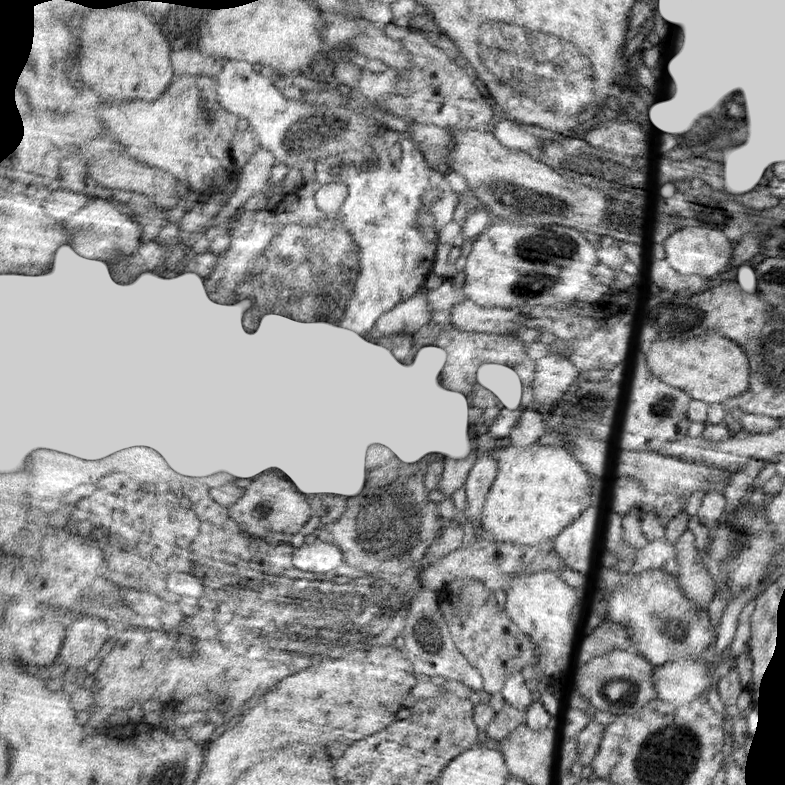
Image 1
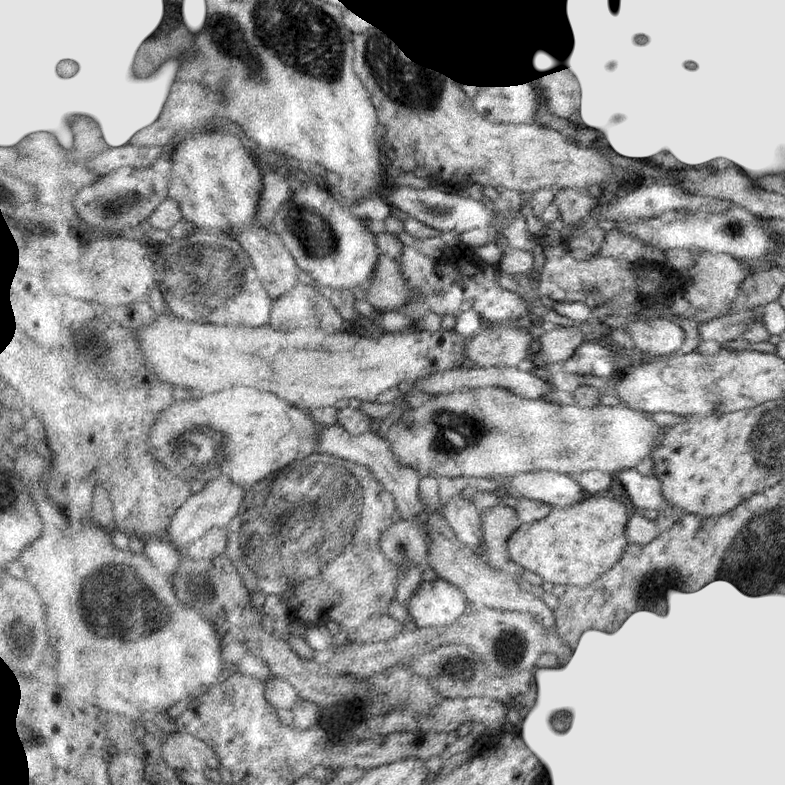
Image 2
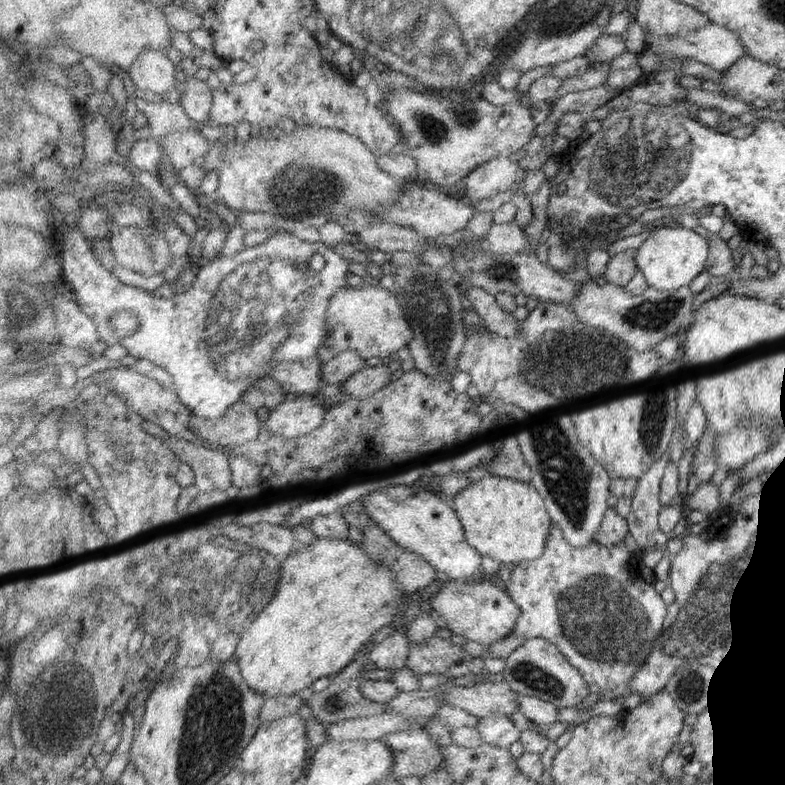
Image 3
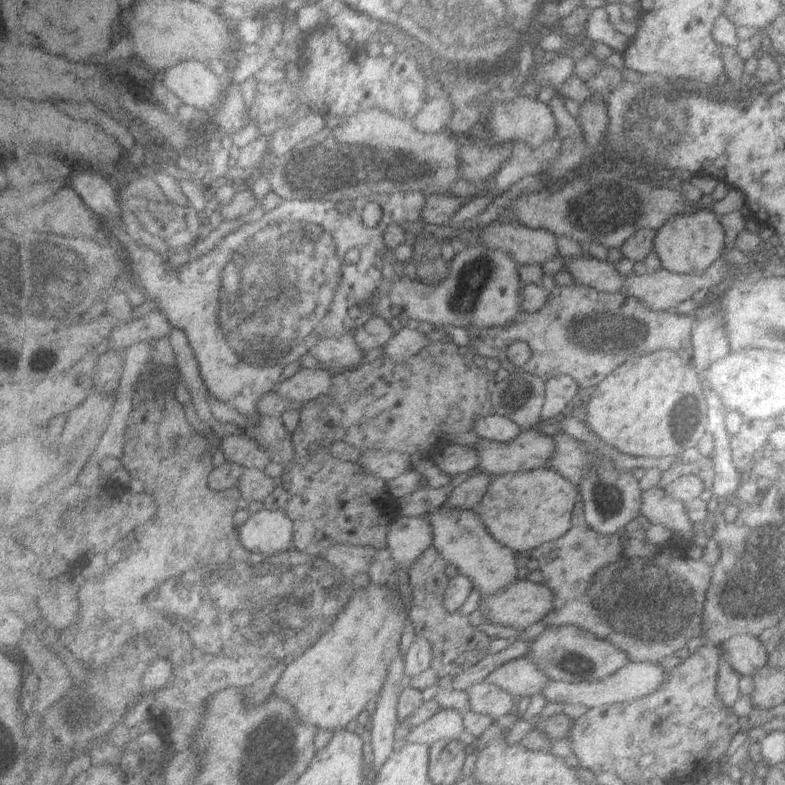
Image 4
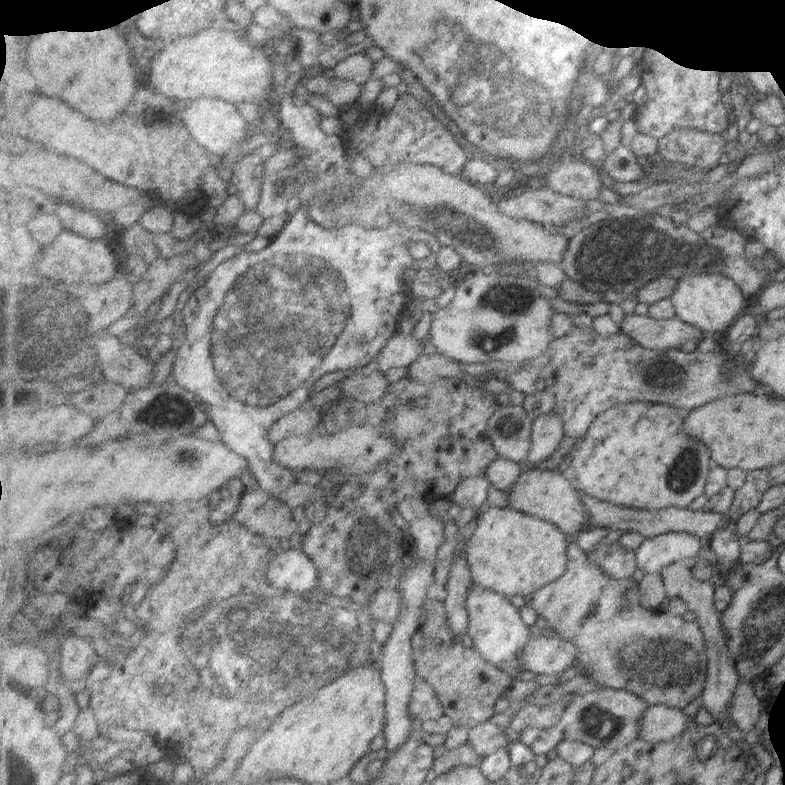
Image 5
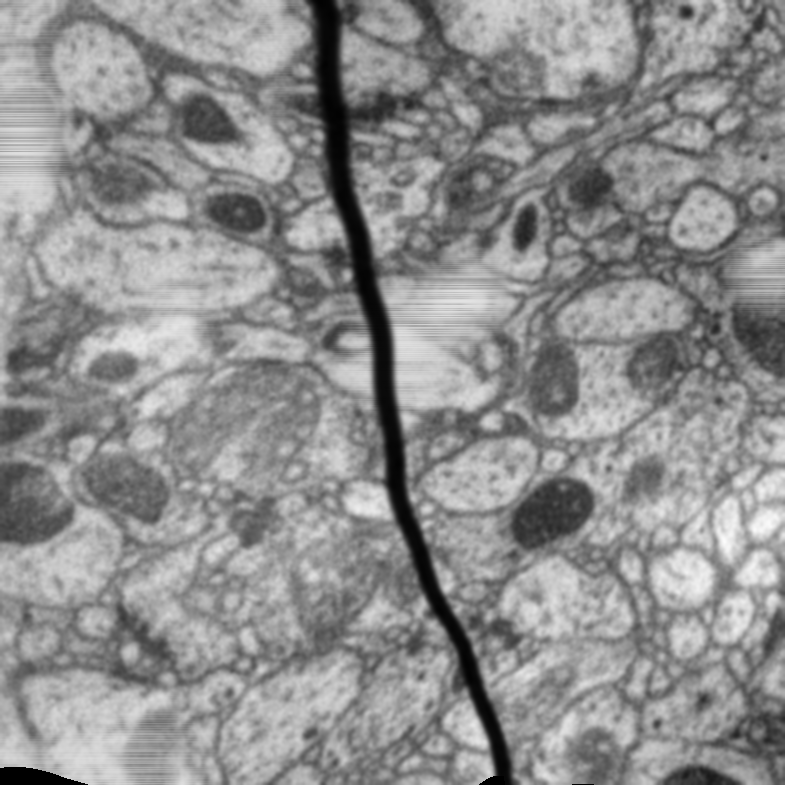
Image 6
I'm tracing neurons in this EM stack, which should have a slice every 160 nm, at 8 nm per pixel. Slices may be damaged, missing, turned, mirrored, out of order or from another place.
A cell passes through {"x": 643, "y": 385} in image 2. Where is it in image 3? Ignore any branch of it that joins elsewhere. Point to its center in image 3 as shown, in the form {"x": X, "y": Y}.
{"x": 770, "y": 371}

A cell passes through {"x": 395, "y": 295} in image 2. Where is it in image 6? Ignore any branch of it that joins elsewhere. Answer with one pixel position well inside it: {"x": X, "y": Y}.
{"x": 310, "y": 183}

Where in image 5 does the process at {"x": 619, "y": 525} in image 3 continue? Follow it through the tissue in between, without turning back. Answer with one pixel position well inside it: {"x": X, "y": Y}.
{"x": 681, "y": 584}

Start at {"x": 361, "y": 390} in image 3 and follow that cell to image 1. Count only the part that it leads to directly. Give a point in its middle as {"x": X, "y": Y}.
{"x": 493, "y": 321}

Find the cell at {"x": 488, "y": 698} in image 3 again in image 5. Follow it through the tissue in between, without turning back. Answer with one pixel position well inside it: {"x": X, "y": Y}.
{"x": 547, "y": 717}

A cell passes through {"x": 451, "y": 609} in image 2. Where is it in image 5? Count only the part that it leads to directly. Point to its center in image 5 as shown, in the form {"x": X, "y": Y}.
{"x": 291, "y": 571}

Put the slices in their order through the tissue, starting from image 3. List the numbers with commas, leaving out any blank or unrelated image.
3, 4, 5, 1, 6, 2

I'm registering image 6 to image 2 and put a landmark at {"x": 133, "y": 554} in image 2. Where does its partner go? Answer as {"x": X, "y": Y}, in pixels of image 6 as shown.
{"x": 53, "y": 459}

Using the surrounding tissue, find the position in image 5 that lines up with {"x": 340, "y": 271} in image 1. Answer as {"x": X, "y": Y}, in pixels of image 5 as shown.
{"x": 324, "y": 309}

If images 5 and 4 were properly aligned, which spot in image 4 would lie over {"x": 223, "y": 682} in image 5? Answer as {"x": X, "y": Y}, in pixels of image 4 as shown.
{"x": 221, "y": 647}

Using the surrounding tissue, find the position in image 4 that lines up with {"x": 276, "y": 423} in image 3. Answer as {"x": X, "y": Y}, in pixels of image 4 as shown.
{"x": 294, "y": 391}

